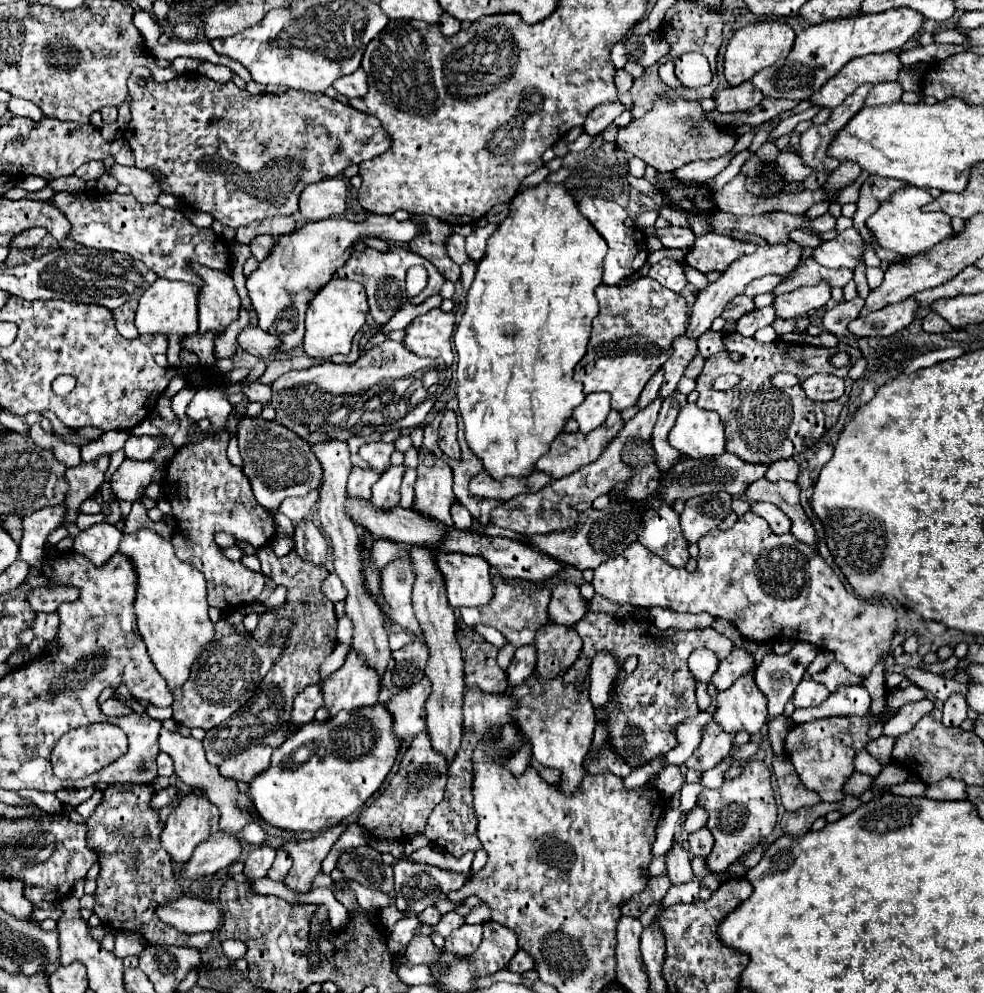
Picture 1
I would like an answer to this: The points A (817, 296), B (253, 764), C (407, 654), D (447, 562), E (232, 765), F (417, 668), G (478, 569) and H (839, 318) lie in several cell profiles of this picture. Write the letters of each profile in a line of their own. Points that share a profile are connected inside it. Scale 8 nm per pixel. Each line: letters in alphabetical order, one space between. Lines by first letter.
A
B E
C F
D G
H

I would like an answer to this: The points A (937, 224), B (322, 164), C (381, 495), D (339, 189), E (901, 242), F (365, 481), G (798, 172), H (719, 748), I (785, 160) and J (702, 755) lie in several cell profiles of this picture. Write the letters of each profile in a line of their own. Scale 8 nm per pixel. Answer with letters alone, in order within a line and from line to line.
A E
B
C
D
F
G I
H J

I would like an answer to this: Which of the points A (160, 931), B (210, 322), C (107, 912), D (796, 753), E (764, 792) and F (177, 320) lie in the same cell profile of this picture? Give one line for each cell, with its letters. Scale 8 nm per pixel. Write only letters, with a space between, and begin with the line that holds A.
A C
B
D
E
F

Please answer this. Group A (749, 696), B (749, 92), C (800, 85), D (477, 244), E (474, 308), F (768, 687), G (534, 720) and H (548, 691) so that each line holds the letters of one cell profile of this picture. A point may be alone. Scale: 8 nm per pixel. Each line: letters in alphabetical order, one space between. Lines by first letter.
A
B
C
D
E
F
G H

